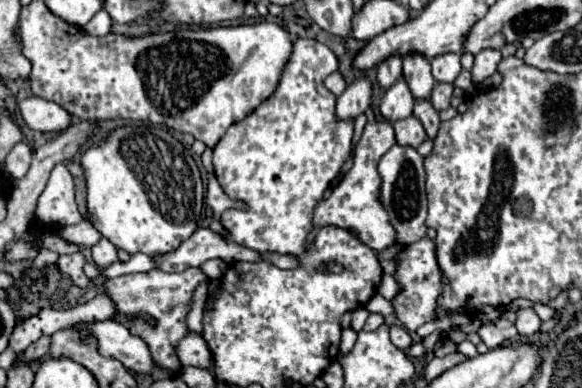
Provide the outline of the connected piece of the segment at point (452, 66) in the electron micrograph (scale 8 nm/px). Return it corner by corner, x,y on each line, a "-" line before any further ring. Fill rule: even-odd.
441,54
441,56
435,56
431,60
431,68
433,68
433,78
437,82
453,84
455,78
459,76
459,72
461,72
459,54

